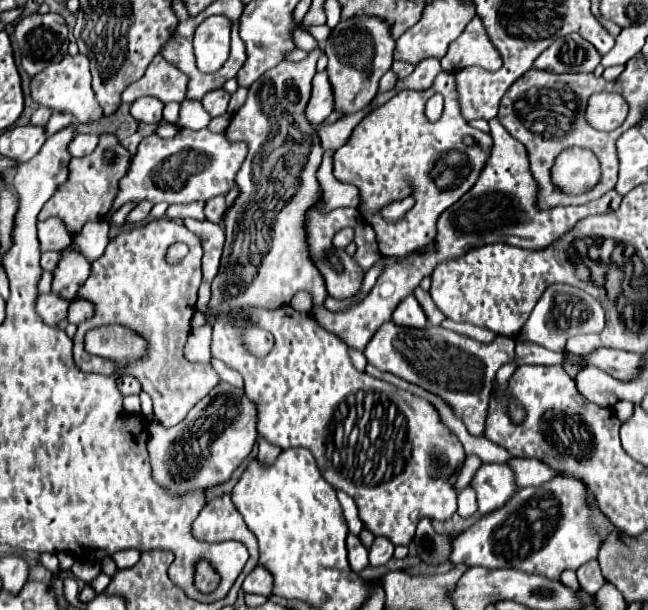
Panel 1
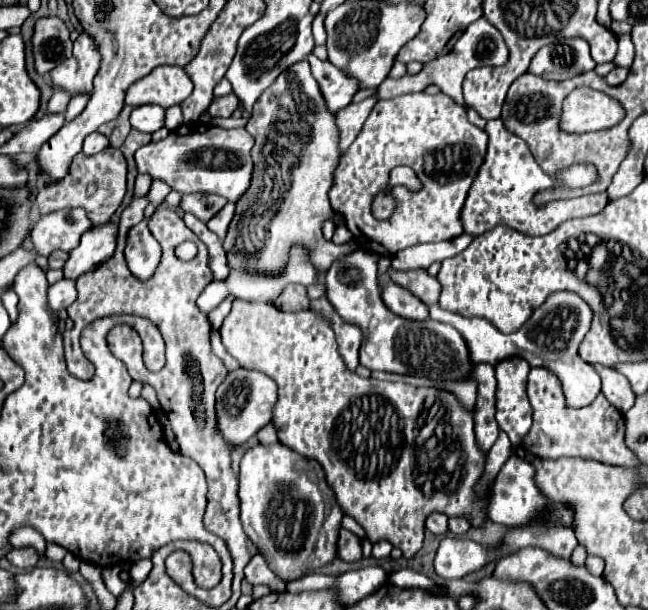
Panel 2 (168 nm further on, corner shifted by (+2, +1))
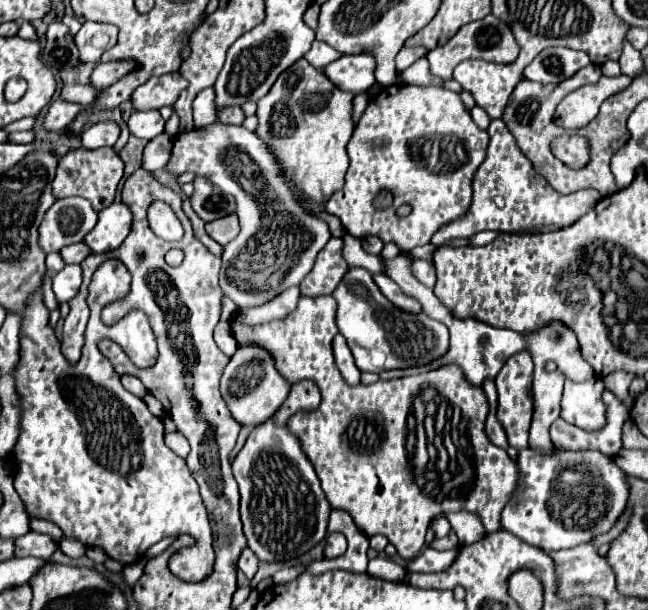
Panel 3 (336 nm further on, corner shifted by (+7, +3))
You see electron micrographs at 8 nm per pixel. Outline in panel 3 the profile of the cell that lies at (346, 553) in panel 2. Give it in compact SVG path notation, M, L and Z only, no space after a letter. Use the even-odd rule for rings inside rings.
M329 533L327 539L325 539L323 555L325 555L325 559L333 559L337 555L343 555L345 553L345 547L347 547L345 535L341 535L341 533Z

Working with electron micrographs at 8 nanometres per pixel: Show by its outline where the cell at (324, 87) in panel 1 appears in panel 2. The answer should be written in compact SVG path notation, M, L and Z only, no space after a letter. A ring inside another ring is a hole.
M310 53L306 59L312 67L312 75L320 85L328 111L336 113L338 109L344 109L350 103L352 95L358 91L358 81L346 77L346 73L330 65L330 61L320 61L314 53Z

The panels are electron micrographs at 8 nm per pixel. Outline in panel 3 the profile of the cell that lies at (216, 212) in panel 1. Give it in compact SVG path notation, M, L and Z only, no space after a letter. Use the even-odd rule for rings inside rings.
M227 215L225 219L217 219L217 223L207 223L205 229L207 229L209 237L215 239L219 245L227 245L231 239L237 237L239 221L235 215Z

